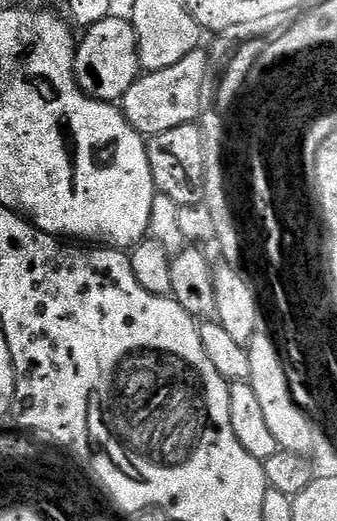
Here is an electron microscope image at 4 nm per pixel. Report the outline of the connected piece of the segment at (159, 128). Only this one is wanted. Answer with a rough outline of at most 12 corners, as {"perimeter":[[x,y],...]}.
{"perimeter":[[207,56],[140,75],[122,114],[144,138],[200,119]]}

